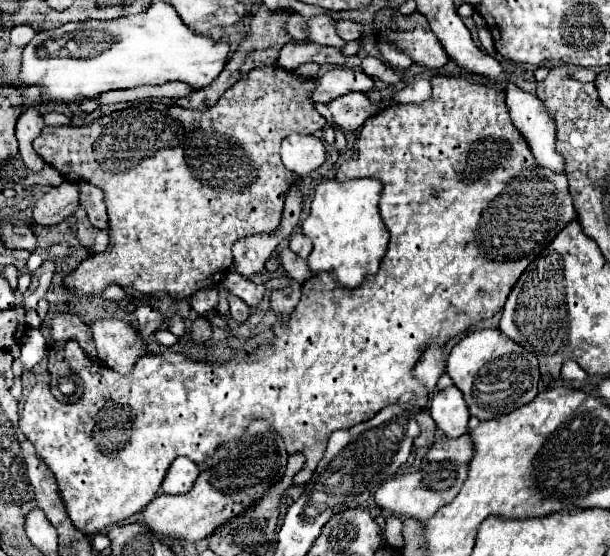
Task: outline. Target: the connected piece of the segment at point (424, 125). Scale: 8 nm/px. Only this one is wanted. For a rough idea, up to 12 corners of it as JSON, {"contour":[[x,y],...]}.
{"contour":[[432,77],[336,181],[390,231],[224,363],[146,353],[20,429],[84,535],[268,421],[304,455],[420,403],[566,223],[504,91]]}

